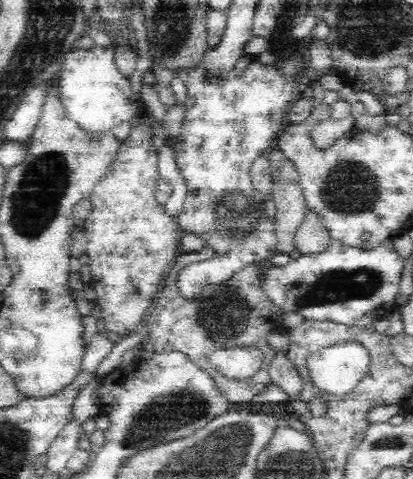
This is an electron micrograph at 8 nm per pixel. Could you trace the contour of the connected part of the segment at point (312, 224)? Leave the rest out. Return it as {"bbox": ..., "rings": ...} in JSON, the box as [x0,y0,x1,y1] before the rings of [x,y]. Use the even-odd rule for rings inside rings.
{"bbox":[296,211,331,255],"rings":[[[308,211],[296,234],[296,249],[302,255],[322,254],[326,252],[331,241],[318,217],[312,211]]]}

